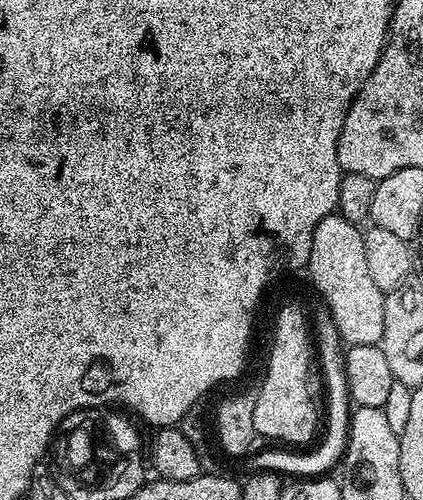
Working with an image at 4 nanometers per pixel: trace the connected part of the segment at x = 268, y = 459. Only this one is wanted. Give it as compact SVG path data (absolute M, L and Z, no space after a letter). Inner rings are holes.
M316 304L316 308L311 311L311 321L313 324L313 337L315 340L315 351L318 364L321 363L325 387L327 389L327 425L325 435L315 451L305 453L293 453L291 449L277 449L281 451L263 451L250 458L252 470L261 473L274 473L277 475L293 475L289 477L317 477L326 474L327 469L334 467L344 456L345 446L348 443L349 416L351 414L351 400L347 389L346 363L345 363L345 343L338 332L338 327L330 315L329 308L325 304Z

